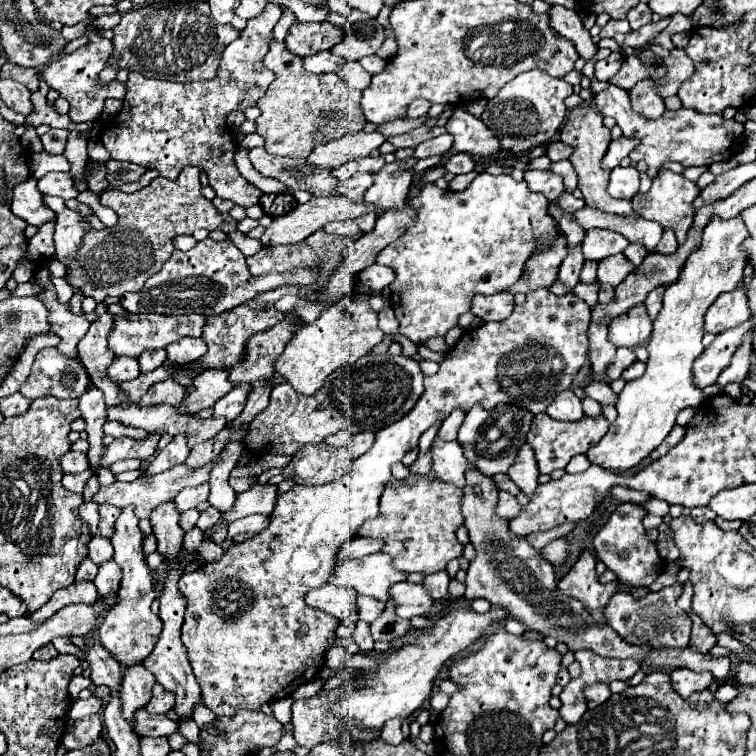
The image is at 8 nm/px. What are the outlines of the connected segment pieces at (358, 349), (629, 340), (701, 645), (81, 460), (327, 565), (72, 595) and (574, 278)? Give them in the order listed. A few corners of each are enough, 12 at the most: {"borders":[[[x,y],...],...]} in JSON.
{"borders":[[[343,296],[275,362],[299,394],[383,340],[369,302]],[[643,304],[611,320],[617,348],[641,346],[653,324]],[[691,614],[689,648],[707,654],[717,644],[715,634]],[[67,452],[61,460],[65,474],[89,470],[87,454]],[[539,288],[467,330],[349,474],[185,572],[181,640],[217,716],[291,696],[339,620],[307,606],[453,410],[545,412],[591,308]],[[73,582],[57,590],[43,610],[31,614],[43,622],[67,604],[95,604],[93,582]],[[581,246],[559,268],[559,280],[573,290],[583,270]]]}

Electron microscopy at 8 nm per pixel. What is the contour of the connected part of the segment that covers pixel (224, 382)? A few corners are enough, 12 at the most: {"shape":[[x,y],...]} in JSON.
{"shape":[[207,370],[193,378],[187,404],[179,412],[211,408],[235,384],[227,370]]}

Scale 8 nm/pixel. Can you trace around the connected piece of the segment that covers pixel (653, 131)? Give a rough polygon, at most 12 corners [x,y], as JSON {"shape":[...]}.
{"shape":[[609,86],[595,108],[639,138],[629,154],[651,180],[665,162],[711,166],[733,152],[743,124],[667,110],[649,120],[627,90]]}

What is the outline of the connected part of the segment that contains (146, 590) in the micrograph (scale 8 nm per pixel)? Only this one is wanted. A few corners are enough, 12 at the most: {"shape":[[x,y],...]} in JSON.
{"shape":[[123,508],[111,544],[123,570],[117,602],[99,628],[119,664],[141,662],[161,618],[143,534]]}

